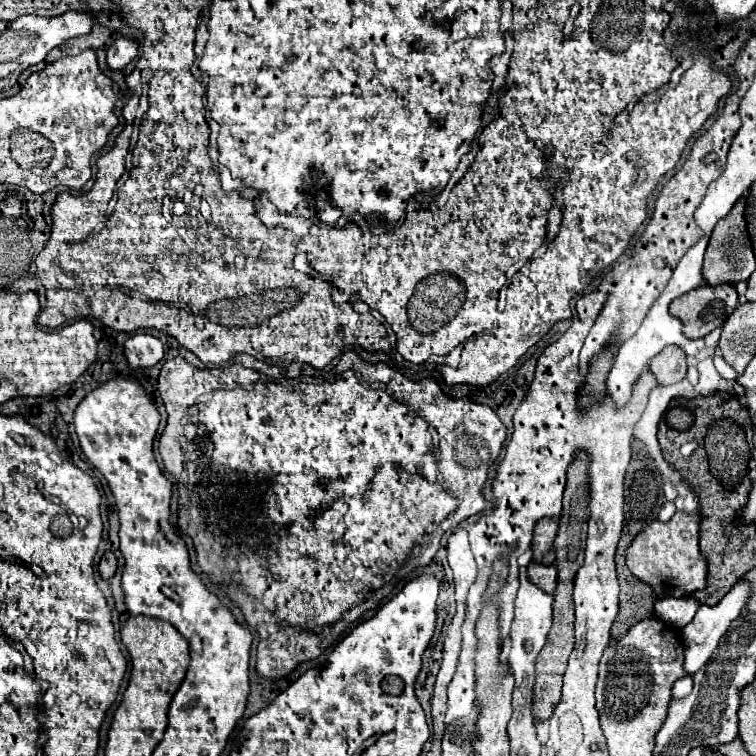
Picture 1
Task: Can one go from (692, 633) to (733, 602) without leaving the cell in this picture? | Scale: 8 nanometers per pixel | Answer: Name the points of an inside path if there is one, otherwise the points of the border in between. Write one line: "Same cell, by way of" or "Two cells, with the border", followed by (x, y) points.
Same cell, by way of (709, 622)

